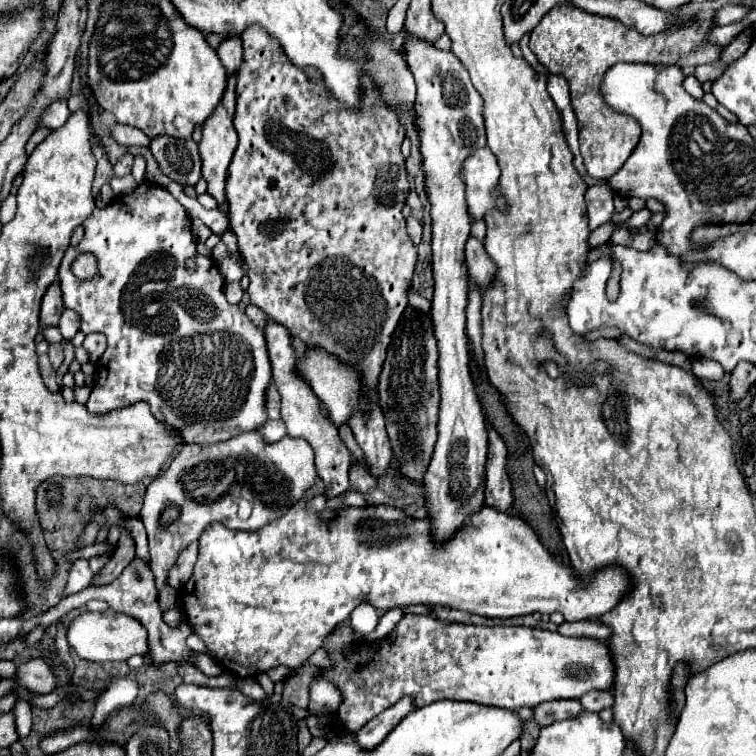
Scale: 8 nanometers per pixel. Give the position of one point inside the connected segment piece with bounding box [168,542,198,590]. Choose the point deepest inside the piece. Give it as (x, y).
(182, 570)

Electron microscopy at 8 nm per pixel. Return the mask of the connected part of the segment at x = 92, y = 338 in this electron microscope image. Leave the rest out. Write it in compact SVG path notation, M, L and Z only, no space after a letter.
M88 334L82 346L84 346L86 352L90 354L90 362L98 362L98 358L100 358L100 356L104 354L104 350L106 350L106 338L104 338L102 334Z

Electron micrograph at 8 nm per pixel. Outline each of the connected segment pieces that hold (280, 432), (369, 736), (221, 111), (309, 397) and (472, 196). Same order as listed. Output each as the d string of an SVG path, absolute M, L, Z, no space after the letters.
M268 420L264 426L258 430L266 442L278 442L280 438L286 436L286 426L282 420Z
M404 696L392 708L386 708L384 712L380 712L380 716L372 718L364 728L360 728L356 732L356 742L362 748L376 748L376 744L380 744L388 736L388 732L392 732L392 728L396 728L396 724L414 708L414 700L410 696Z
M236 74L228 76L228 84L224 90L224 96L216 110L210 114L210 118L202 124L202 140L200 140L200 156L202 156L202 176L208 182L208 192L220 202L222 210L226 210L226 196L224 196L224 180L228 172L228 164L232 162L232 152L236 150L238 136L234 130L234 108L236 108Z
M268 322L264 332L266 332L266 340L268 340L270 362L272 362L272 378L274 378L274 384L278 386L280 396L282 396L282 420L288 426L288 436L304 438L312 446L316 472L326 486L324 496L336 498L336 496L344 494L346 490L350 490L350 482L348 482L350 450L340 440L338 428L332 426L330 420L324 416L316 394L312 394L310 386L296 374L296 356L294 356L294 348L290 342L290 332L276 322Z
M488 146L474 152L464 162L464 180L468 184L466 198L472 220L482 220L488 210L504 208L504 198L498 196L498 162Z

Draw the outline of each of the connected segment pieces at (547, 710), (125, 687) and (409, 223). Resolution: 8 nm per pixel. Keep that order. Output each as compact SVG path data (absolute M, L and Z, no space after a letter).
M554 700L548 704L540 704L534 708L534 718L540 726L548 726L560 720L568 720L574 718L582 712L582 704L580 700Z
M114 678L106 686L104 694L96 702L95 710L90 720L94 734L96 735L100 731L104 719L110 712L114 712L120 706L132 704L136 700L136 696L138 696L138 682L134 682L130 678Z
M410 216L410 218L406 220L406 228L408 228L410 240L418 246L418 244L420 244L420 238L422 238L422 224L420 224L420 220L416 220L414 216Z

